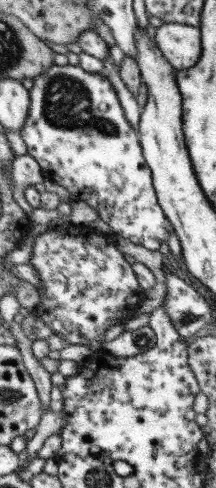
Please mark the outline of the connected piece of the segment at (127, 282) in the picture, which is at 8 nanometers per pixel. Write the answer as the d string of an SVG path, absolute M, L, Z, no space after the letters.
M47 230L34 237L31 254L28 259L33 270L39 276L39 304L34 308L33 315L39 317L49 328L68 344L87 346L92 352L102 350L100 340L106 330L115 325L121 325L129 319L139 306L143 291L139 288L136 276L130 264L123 259L123 253L111 243L105 242L101 234L85 234L85 236L71 236Z

